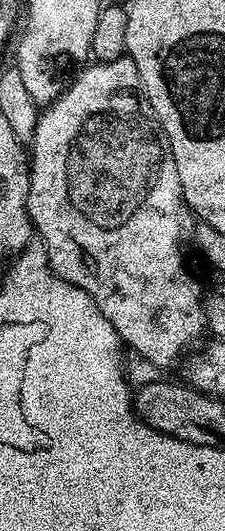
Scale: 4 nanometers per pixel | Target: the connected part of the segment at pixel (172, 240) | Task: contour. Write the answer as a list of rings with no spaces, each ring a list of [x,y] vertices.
[[[125,56],[113,62],[85,65],[69,82],[72,83],[69,86],[67,83],[60,97],[51,106],[43,107],[36,119],[36,131],[30,143],[28,218],[32,221],[39,241],[48,251],[48,262],[52,265],[52,271],[62,280],[82,288],[92,297],[94,304],[98,304],[98,312],[102,312],[102,316],[106,316],[106,320],[114,324],[114,332],[118,332],[121,343],[125,347],[132,346],[133,352],[141,354],[152,366],[172,366],[176,361],[179,363],[197,345],[195,342],[200,337],[205,337],[206,294],[205,291],[200,291],[199,280],[188,271],[188,266],[184,263],[184,250],[180,247],[184,238],[186,242],[190,211],[184,204],[184,193],[178,180],[178,164],[174,164],[174,152],[170,148],[170,140],[154,112],[151,101],[142,93],[140,73],[132,58]]]

